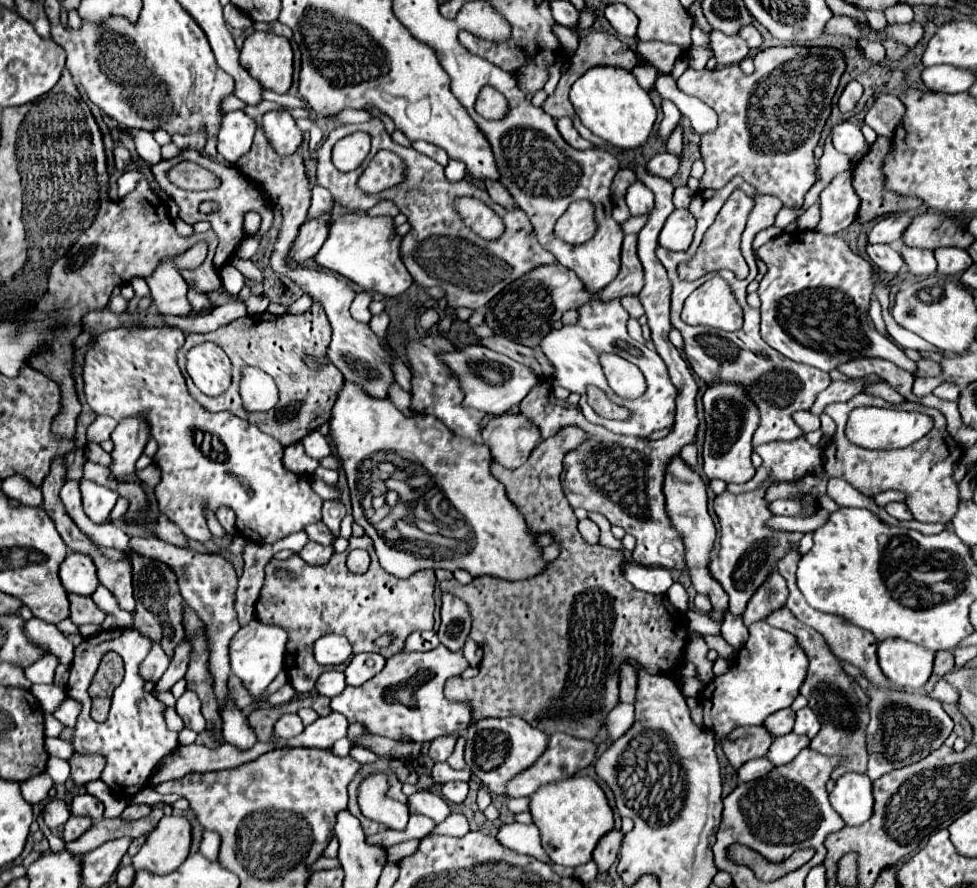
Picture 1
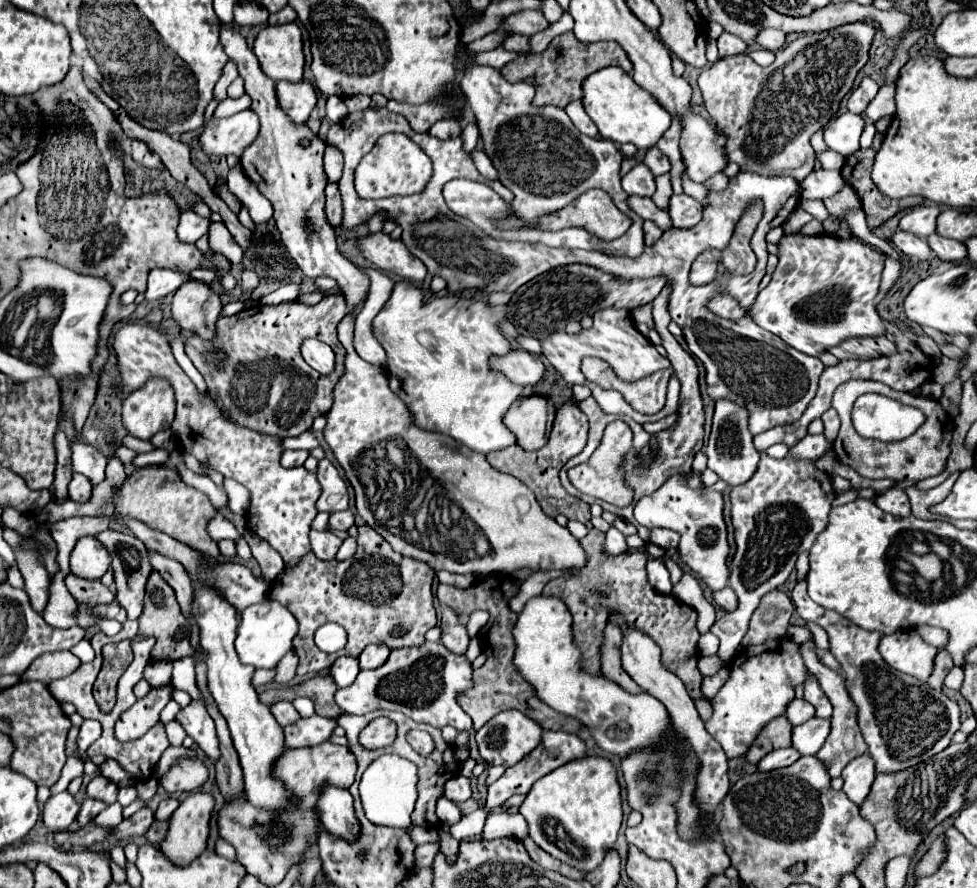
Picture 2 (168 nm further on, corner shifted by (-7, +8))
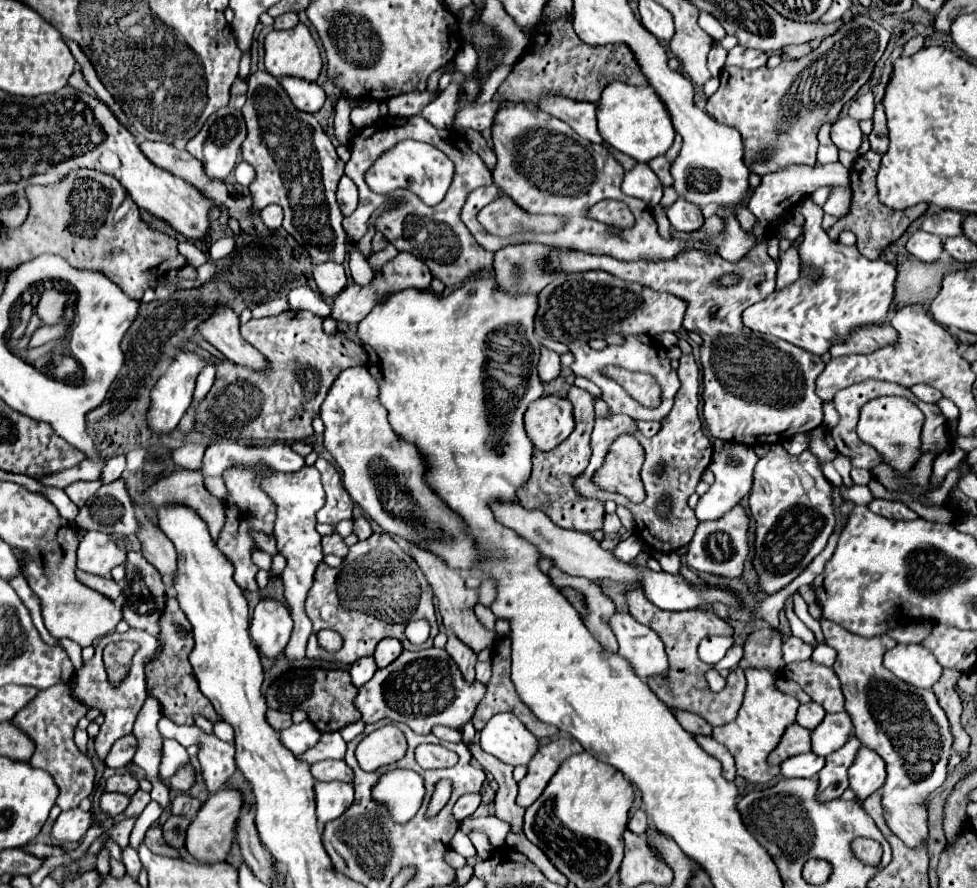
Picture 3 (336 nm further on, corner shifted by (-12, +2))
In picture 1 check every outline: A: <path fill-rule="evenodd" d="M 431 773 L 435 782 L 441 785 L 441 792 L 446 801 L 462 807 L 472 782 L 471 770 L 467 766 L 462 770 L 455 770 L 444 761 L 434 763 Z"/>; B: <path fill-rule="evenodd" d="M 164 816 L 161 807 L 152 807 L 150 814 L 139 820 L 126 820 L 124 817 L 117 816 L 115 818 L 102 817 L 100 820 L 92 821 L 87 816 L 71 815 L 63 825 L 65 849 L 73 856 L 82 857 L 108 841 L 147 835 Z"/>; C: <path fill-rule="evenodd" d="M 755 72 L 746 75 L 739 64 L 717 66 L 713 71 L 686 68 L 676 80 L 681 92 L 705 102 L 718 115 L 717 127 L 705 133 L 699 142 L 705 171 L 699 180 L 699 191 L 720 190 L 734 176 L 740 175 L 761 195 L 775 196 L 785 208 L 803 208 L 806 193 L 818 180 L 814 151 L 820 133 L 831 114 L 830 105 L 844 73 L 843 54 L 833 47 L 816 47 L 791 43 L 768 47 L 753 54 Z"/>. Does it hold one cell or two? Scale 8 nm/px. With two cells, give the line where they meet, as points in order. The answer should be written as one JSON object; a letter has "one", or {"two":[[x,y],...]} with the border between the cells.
{"A":{"two":[[470,782],[450,780],[440,784]]},"B":{"two":[[93,821],[91,826],[82,835],[66,843]]},"C":"one"}

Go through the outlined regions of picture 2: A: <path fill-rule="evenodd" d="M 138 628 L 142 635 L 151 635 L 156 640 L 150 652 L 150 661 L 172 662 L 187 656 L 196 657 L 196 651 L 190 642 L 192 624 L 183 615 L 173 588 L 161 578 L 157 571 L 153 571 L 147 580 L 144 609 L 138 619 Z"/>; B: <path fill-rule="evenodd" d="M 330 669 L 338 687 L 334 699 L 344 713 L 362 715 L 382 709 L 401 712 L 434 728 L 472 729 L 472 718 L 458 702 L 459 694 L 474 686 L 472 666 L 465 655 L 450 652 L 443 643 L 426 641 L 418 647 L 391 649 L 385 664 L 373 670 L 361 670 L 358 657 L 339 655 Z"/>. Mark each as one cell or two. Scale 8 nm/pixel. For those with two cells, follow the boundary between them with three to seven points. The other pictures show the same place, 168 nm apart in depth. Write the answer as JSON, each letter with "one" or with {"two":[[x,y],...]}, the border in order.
{"A":"one","B":{"two":[[361,670],[352,683],[338,688]]}}

